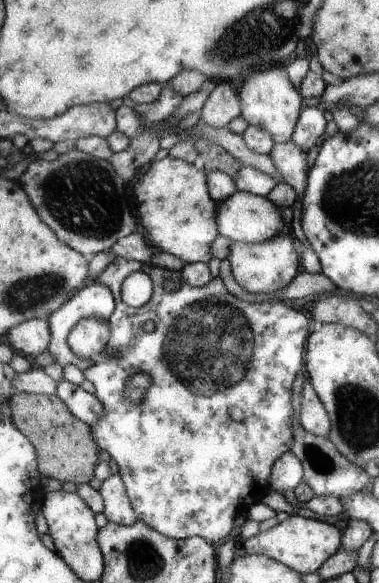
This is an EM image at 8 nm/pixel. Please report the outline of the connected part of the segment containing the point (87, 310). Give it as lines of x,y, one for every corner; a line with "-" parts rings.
98,281
88,284
86,287
82,288
74,294
71,300
68,300
67,303
64,303
59,310
51,312
47,316
46,320
49,322
51,339
48,343
47,350
54,358
55,362
58,362
62,367
65,367
67,364
74,364
79,369
83,368
84,361
78,358
67,343
68,334
70,330
74,328
74,325
81,319
86,317
98,317
99,319
105,320
108,322
110,320
114,310
116,302
114,293
111,291
111,288
108,288
108,285
104,283
99,283

